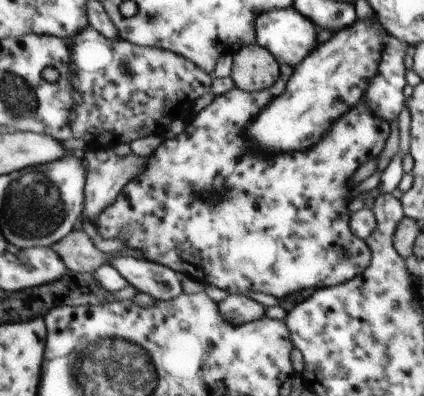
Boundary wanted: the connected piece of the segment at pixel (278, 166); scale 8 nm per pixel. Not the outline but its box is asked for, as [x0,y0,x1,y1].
[93,64,390,299]

